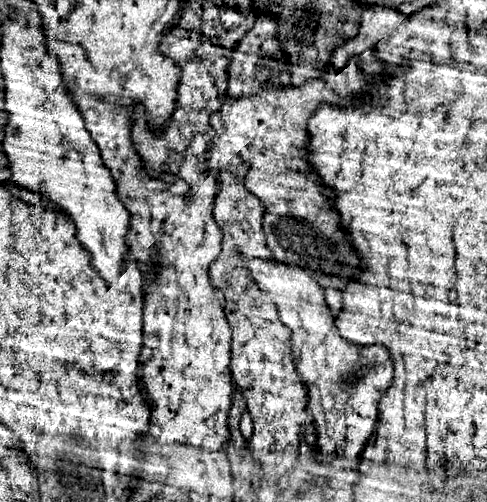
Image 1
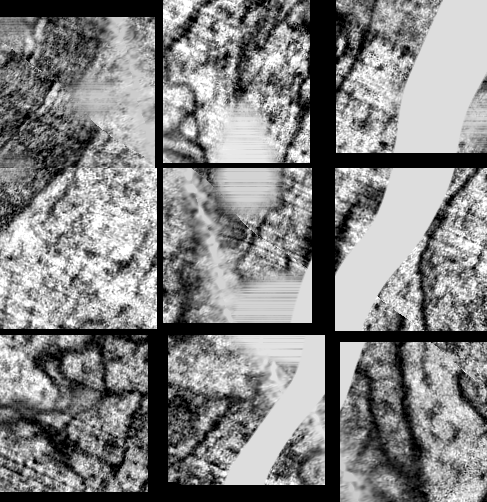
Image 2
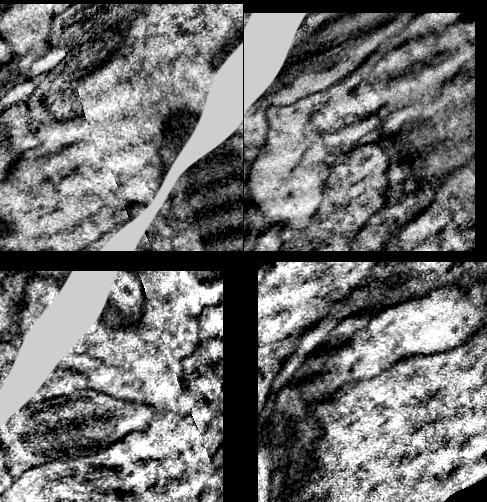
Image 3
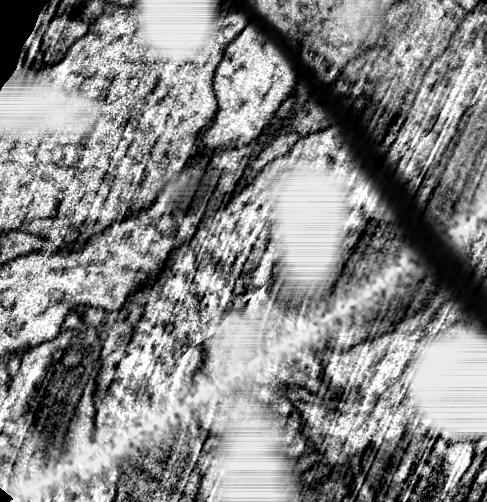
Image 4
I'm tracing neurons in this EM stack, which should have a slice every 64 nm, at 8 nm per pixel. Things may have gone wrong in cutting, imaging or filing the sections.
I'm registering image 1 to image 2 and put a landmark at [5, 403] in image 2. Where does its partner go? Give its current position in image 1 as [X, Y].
[454, 1]

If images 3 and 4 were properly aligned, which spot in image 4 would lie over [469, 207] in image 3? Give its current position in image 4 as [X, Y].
[322, 52]

